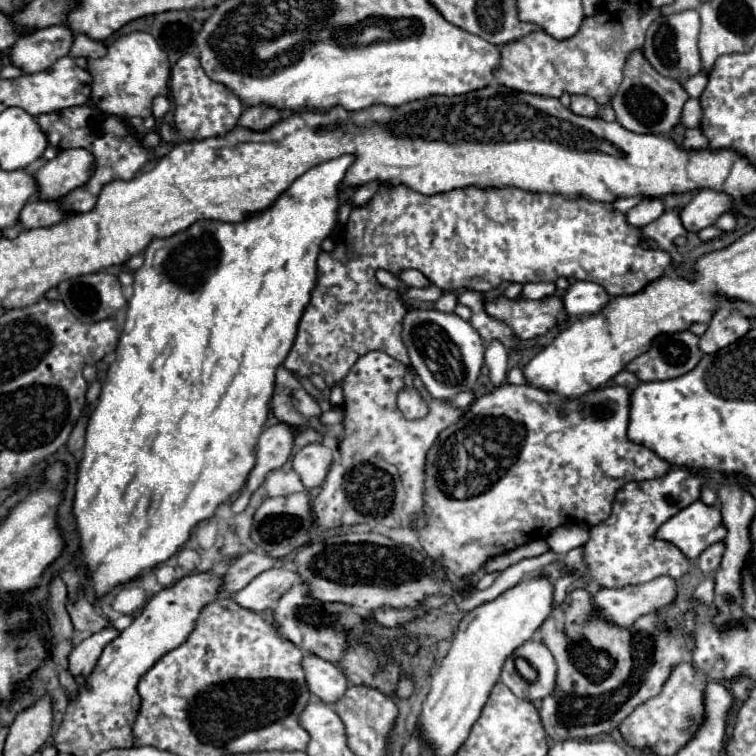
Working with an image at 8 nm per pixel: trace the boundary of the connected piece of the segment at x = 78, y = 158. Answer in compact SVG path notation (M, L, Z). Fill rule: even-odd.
M71 148L61 150L53 160L41 166L35 174L39 184L39 196L43 200L63 198L71 190L87 184L95 172L95 160L89 150Z

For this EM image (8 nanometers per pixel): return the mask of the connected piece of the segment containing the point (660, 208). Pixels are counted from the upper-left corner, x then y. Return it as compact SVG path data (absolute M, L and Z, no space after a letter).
M645 198L635 208L631 208L627 212L627 220L633 226L643 228L643 226L651 224L653 220L657 220L663 212L665 212L665 206L663 206L663 200L661 198Z

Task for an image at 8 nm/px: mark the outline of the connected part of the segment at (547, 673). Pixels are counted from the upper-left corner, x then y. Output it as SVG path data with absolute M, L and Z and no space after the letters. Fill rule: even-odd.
M529 640L527 644L519 646L513 656L507 660L507 664L503 666L501 672L501 682L519 698L535 702L535 700L543 700L545 696L549 696L555 688L555 660L553 654L547 650L545 644L533 642ZM515 658L523 658L527 660L527 664L537 672L537 680L535 682L527 682L515 668Z

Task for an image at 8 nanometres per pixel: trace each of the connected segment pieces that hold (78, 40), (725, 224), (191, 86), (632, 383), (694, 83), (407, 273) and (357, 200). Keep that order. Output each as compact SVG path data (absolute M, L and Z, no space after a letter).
M77 34L75 36L75 44L69 52L69 56L85 56L85 58L99 58L107 54L107 46L103 42L97 42L93 38L89 38L87 34Z
M727 212L723 214L717 222L715 222L717 228L721 228L723 232L731 232L735 226L737 226L737 214L735 212Z
M185 54L171 70L171 98L175 104L175 128L185 140L205 140L225 136L239 120L243 112L241 100L227 92L223 84L215 84L203 72L195 54Z
M627 370L619 372L619 374L617 374L613 380L615 380L615 384L619 384L619 386L625 386L625 388L635 388L635 386L639 384L639 378L637 378L635 374L627 372Z
M699 72L695 76L691 76L687 82L685 82L685 90L691 98L699 98L699 92L703 92L703 88L707 86L707 74L705 72Z
M403 270L399 274L399 278L407 284L407 286L413 286L413 288L427 288L431 282L425 274L421 274L419 270Z
M369 182L369 184L359 186L353 194L353 206L359 206L359 204L365 204L367 200L371 200L371 196L377 192L377 188L379 188L379 182Z

